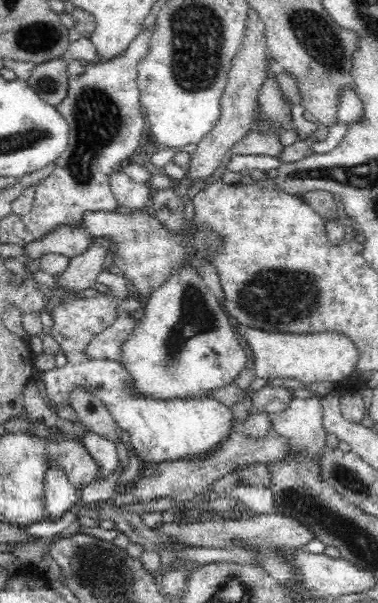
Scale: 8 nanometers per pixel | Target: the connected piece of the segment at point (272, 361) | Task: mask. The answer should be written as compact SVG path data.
M238 325L236 332L246 341L254 355L254 377L270 381L278 378L297 379L303 384L338 382L350 375L359 358L359 351L349 337L338 332L298 335L298 333L266 332Z

